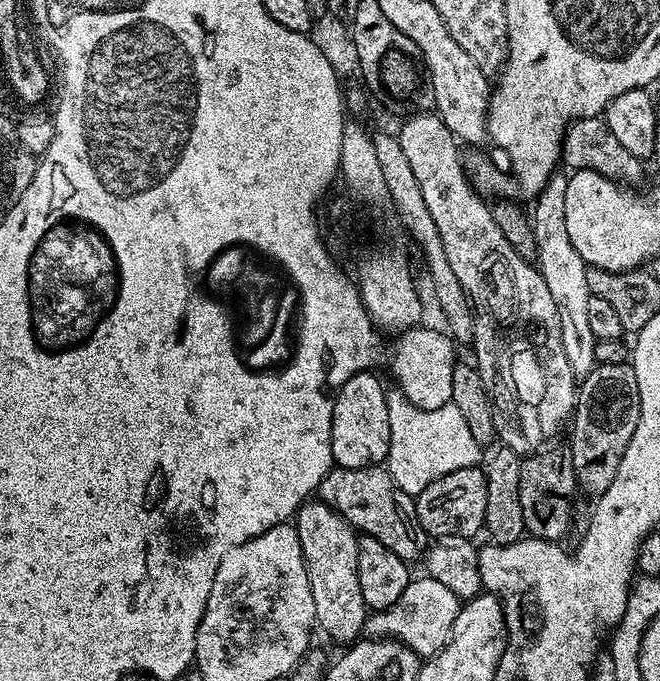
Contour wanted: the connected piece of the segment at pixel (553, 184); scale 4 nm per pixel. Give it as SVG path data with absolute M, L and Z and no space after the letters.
M557 170L546 182L546 186L535 197L536 209L530 212L532 233L536 239L535 263L540 269L546 286L550 289L550 298L554 298L554 306L558 306L558 322L562 330L562 350L566 350L566 362L570 362L570 370L577 378L591 374L596 367L594 346L596 339L588 325L588 303L593 296L590 286L586 286L588 265L574 250L574 242L570 242L570 234L566 231L566 186L568 176Z

